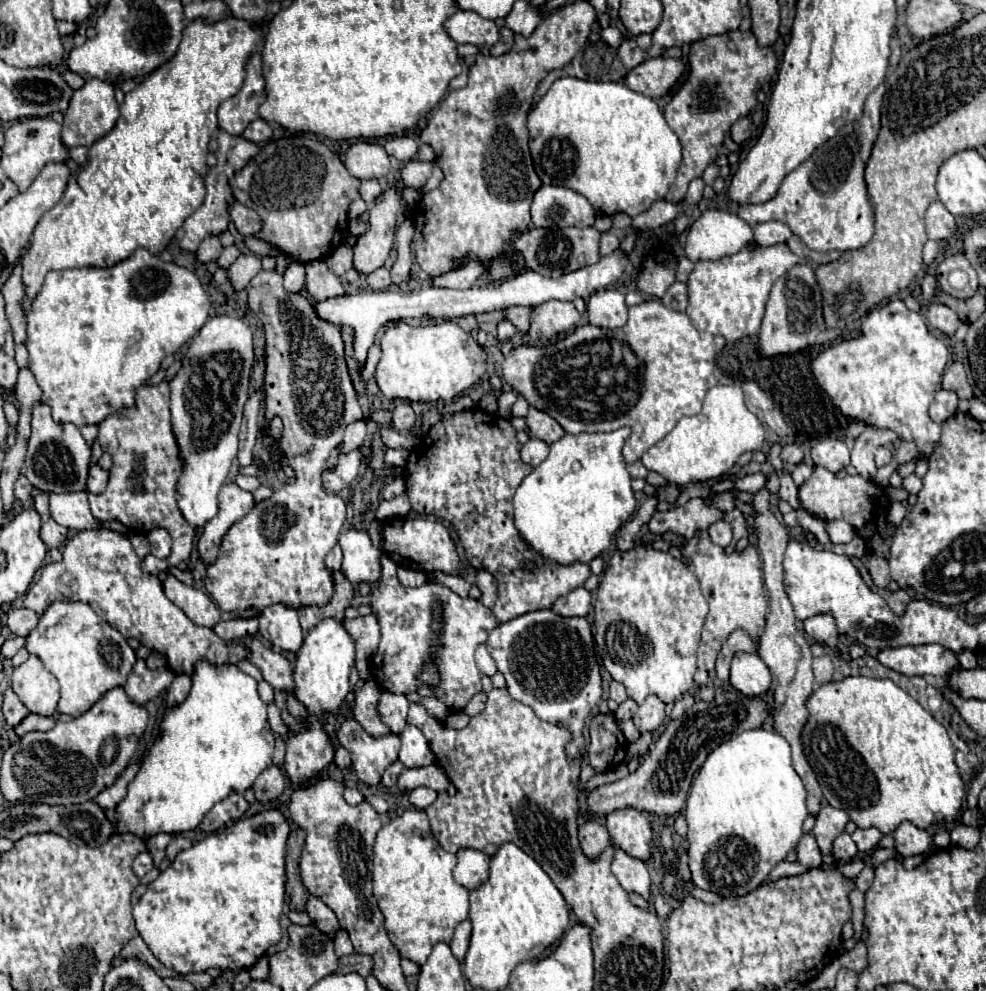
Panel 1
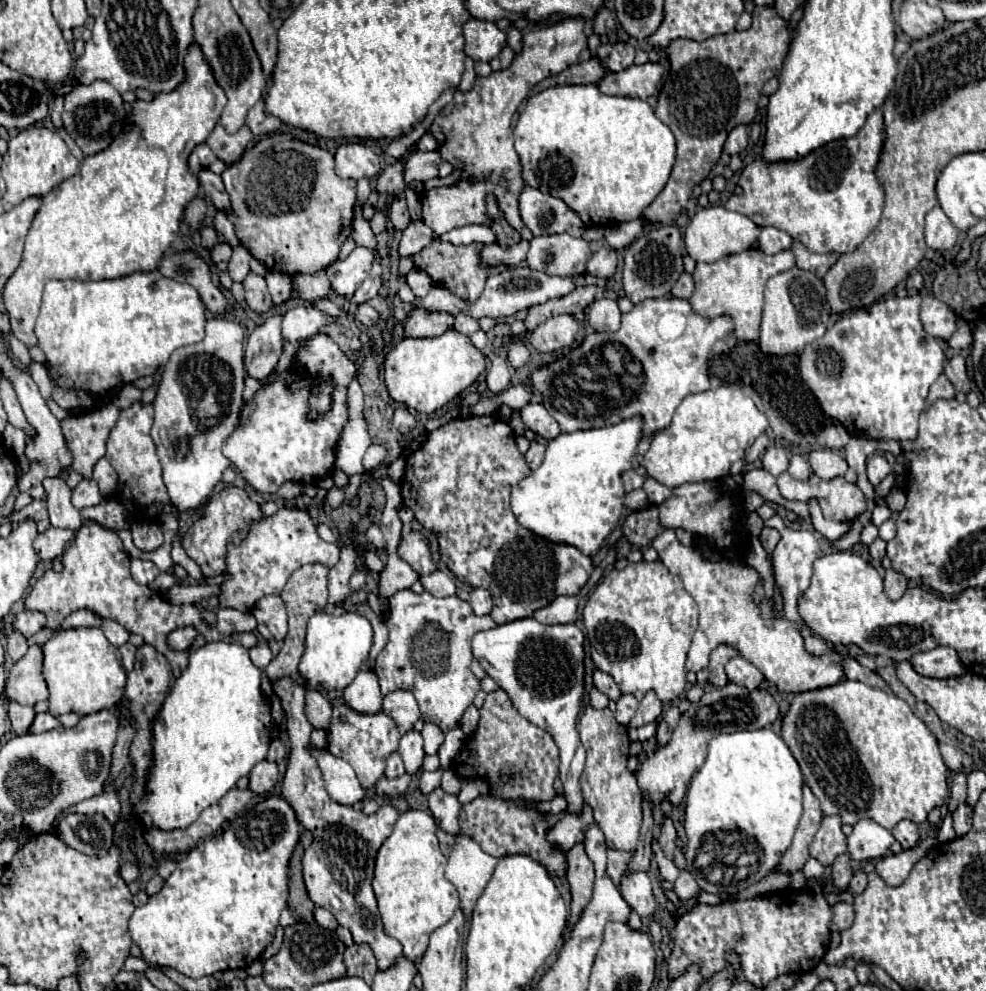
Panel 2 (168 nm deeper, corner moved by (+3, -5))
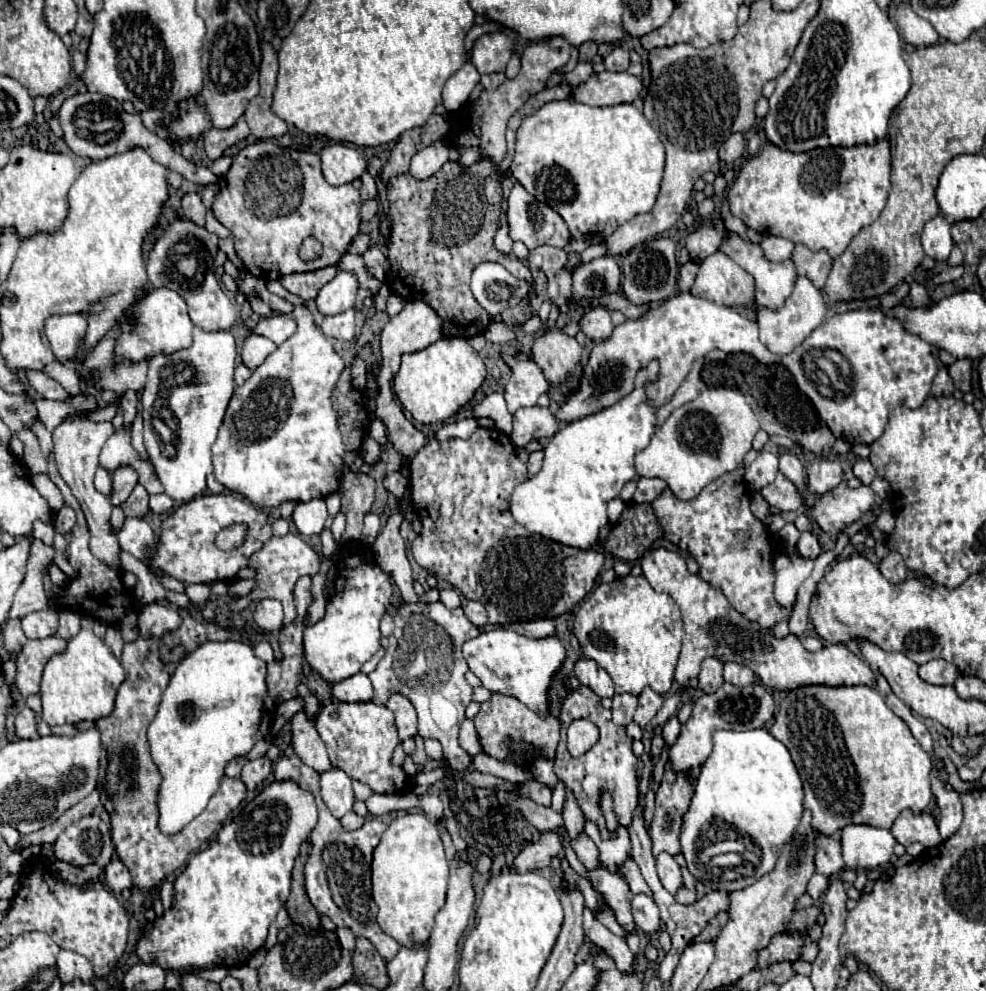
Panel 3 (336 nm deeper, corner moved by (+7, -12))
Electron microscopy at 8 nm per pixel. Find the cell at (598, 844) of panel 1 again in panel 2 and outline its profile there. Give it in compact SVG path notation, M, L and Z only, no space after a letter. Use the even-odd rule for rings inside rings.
M578 843L566 853L566 879L570 885L570 919L564 933L564 941L570 937L572 927L578 923L578 917L582 915L584 907L590 903L592 897L592 885L594 885L594 865L588 859L584 845Z

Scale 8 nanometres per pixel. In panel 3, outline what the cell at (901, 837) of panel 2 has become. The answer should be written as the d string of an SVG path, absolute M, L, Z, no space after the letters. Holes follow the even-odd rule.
M902 812L896 818L890 832L902 846L910 846L912 842L920 842L930 848L930 846L938 846L942 842L942 838L938 834L938 826L936 826L934 818L928 814L914 816L912 812Z

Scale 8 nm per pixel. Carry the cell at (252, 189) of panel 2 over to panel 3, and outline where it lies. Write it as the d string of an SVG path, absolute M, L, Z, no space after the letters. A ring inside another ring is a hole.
M254 142L238 152L230 172L220 176L218 182L220 182L220 190L212 204L214 218L232 232L236 254L242 258L246 270L260 280L266 282L280 280L286 274L312 272L326 266L334 266L346 254L350 242L358 234L360 206L362 206L360 192L352 184L342 184L342 186L328 184L320 168L318 154L282 148L272 142ZM308 236L314 236L324 246L322 256L310 262L300 258L302 240Z

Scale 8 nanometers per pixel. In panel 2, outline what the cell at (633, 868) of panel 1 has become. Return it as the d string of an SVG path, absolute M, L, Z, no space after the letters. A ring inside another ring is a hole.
M626 873L620 883L620 893L626 903L640 915L648 917L656 911L656 899L652 895L652 883L646 873Z

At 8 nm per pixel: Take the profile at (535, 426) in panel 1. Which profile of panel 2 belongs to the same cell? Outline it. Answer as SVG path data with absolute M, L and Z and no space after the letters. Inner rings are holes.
M528 403L522 409L522 421L530 431L540 435L542 439L554 439L560 433L558 423L542 403Z

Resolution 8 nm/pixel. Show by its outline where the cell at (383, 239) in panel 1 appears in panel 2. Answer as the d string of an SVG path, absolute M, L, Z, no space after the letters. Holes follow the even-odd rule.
M356 247L344 261L334 261L326 273L332 289L342 297L352 297L358 285L368 277L374 253L366 247Z

